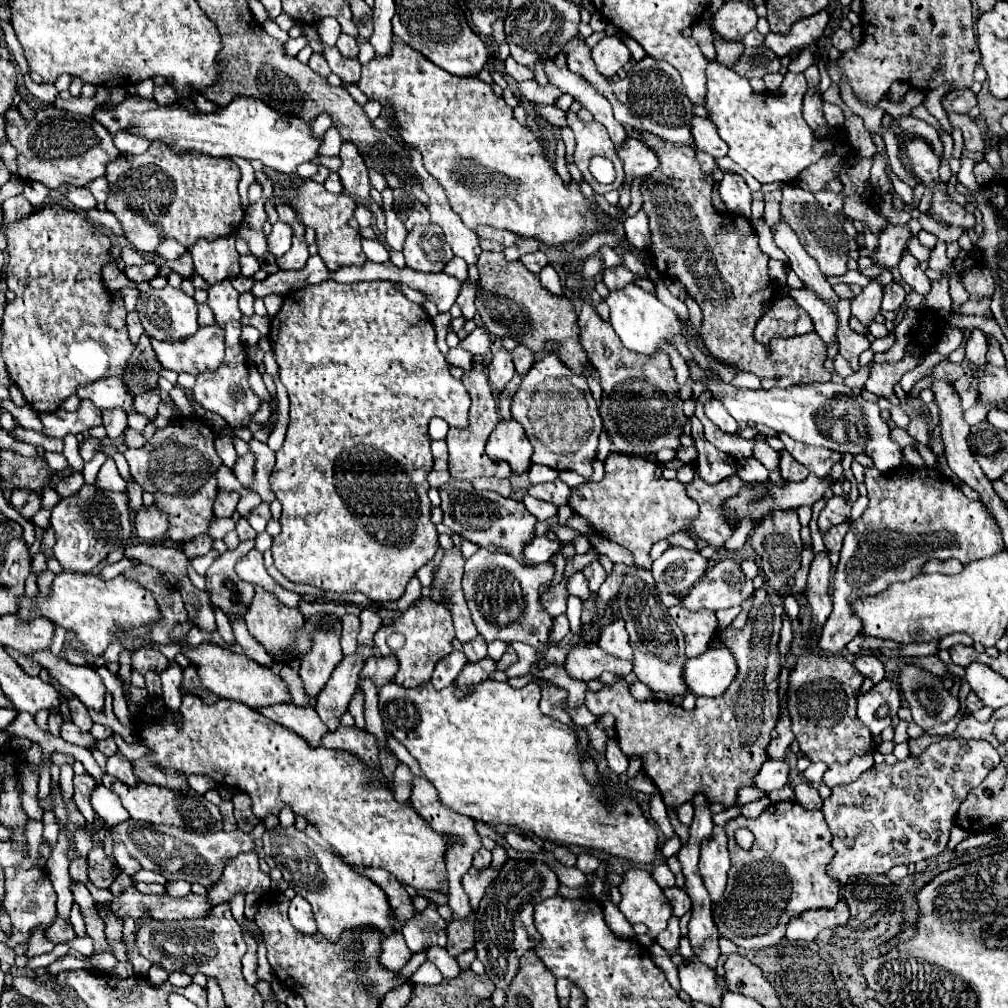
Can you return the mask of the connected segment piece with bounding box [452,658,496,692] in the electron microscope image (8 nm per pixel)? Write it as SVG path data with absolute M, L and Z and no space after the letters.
M484 658L480 662L470 662L462 668L460 676L456 676L456 680L452 682L454 686L458 684L460 692L466 692L470 686L476 686L480 682L484 682L488 678L490 672L496 670L496 662L492 658Z

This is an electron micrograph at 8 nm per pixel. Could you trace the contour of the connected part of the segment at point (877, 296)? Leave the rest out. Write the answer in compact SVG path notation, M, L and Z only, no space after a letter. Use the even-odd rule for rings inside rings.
M870 280L868 286L862 288L862 292L852 302L852 314L868 328L868 324L874 320L874 316L880 312L882 304L882 290L884 286L876 280Z

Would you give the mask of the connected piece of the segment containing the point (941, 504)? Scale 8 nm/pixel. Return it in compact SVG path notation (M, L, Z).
M872 466L872 468L864 468L864 484L868 488L870 502L864 514L852 522L852 528L846 534L842 550L840 550L840 562L836 566L834 584L832 584L834 610L828 616L818 638L818 648L824 654L842 652L844 646L860 632L862 620L852 610L852 602L856 598L876 596L882 590L886 590L892 582L912 580L912 576L918 576L922 572L922 566L928 560L956 558L962 564L968 564L1004 550L1000 526L996 524L990 510L982 502L968 500L964 492L956 484L952 484L948 478L944 478L936 468L904 466L892 472L880 472Z

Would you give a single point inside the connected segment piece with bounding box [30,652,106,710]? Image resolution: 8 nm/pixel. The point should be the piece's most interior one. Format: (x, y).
(82, 681)

